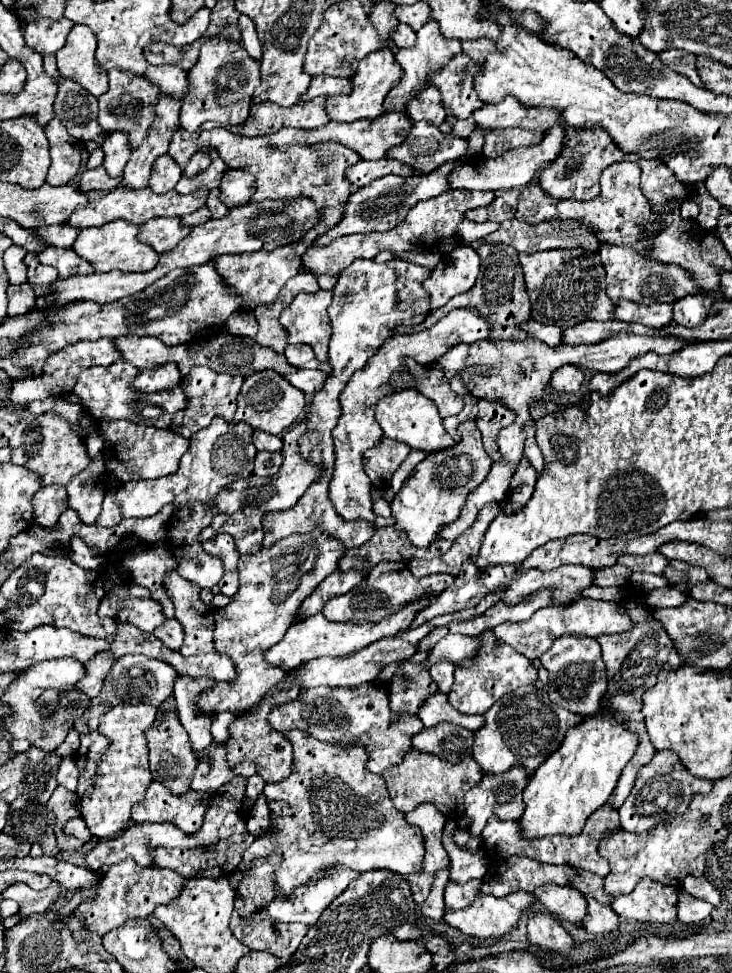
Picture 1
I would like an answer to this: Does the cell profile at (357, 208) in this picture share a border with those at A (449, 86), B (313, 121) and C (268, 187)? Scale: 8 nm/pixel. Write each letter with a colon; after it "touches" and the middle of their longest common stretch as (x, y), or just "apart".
A: apart
B: apart
C: touches (341, 217)

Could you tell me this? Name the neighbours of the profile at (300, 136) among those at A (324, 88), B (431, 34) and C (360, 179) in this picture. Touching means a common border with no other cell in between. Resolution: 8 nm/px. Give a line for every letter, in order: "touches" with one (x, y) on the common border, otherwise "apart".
A: apart
B: touches (396, 110)
C: touches (373, 159)

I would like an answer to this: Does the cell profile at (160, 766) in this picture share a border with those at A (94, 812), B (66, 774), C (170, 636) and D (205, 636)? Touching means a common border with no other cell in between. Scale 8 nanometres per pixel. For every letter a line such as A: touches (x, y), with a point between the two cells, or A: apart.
A: touches (148, 748)
B: apart
C: apart
D: apart

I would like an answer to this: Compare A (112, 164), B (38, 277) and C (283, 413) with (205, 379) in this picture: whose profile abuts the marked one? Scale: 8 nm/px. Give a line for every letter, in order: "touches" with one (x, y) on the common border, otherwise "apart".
A: apart
B: apart
C: touches (236, 399)

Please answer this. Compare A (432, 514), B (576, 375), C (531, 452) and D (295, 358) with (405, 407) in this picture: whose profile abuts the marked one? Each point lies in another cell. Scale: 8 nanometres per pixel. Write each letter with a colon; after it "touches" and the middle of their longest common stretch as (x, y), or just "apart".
A: touches (442, 449)
B: apart
C: apart
D: apart

